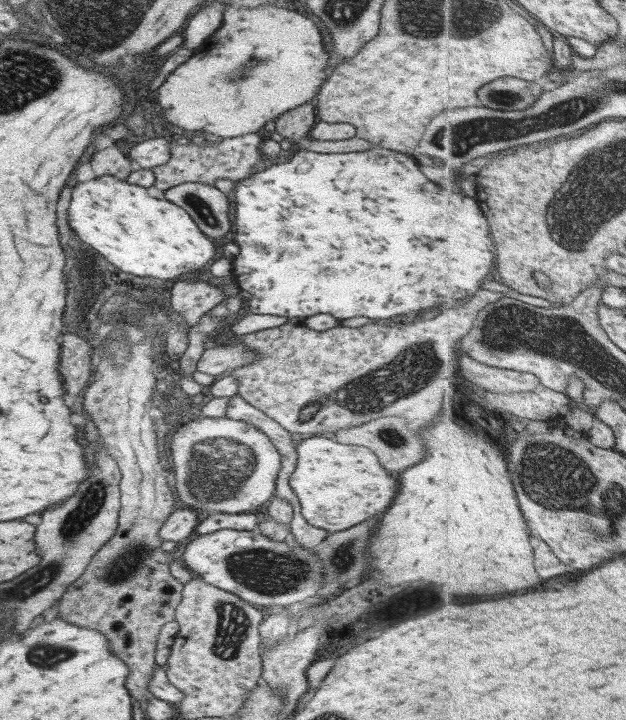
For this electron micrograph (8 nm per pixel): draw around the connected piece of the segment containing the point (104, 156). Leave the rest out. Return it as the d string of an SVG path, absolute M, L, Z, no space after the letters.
M116 146L93 151L89 164L96 177L108 174L125 181L134 169L134 163Z

